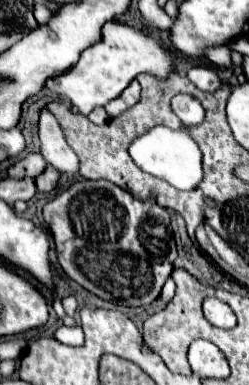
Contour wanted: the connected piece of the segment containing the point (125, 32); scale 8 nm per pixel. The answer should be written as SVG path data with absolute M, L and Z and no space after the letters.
M108 21L102 27L102 39L88 49L82 51L80 61L64 75L56 79L48 79L48 89L58 89L58 95L66 95L70 103L84 115L88 115L94 107L106 105L116 99L128 83L140 73L152 73L156 77L164 77L172 71L172 57L162 45L146 35L144 31L136 31L132 27L120 25L116 21Z

